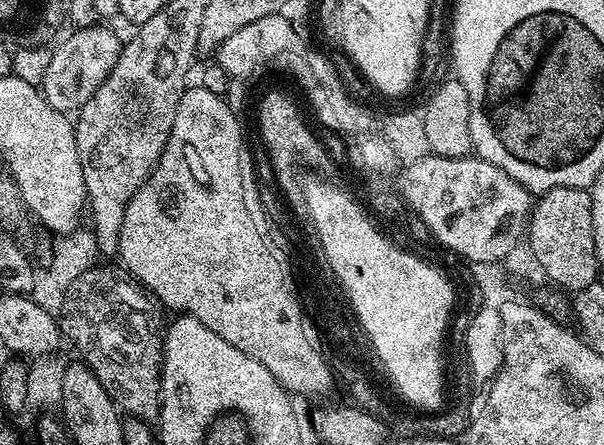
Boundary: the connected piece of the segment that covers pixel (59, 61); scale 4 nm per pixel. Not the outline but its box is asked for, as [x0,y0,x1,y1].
[40,25,123,114]

